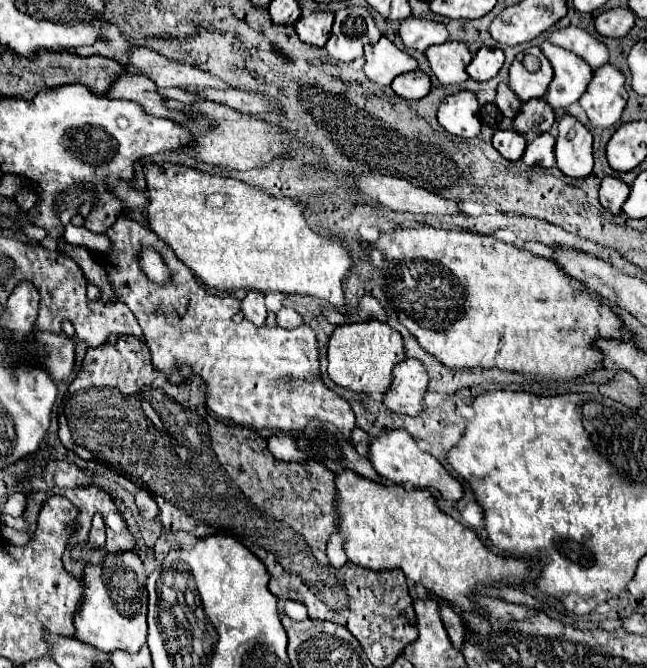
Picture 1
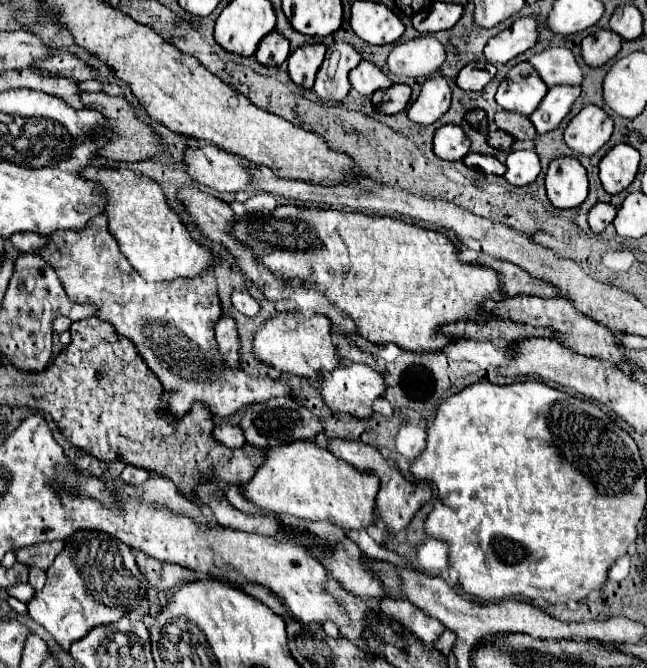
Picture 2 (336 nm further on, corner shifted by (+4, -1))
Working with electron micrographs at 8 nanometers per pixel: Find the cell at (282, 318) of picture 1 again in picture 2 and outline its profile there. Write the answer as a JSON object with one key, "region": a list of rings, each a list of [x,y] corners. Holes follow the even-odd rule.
{"region":[[[235,288],[231,300],[233,300],[233,306],[235,306],[241,314],[245,314],[245,316],[249,316],[249,318],[253,318],[253,316],[259,314],[259,302],[257,302],[247,290]]]}

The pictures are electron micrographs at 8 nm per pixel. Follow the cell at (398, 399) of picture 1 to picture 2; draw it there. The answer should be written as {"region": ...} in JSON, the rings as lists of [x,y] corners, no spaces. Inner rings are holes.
{"region":[[[345,364],[345,366],[339,366],[339,368],[331,370],[329,374],[323,374],[323,380],[319,382],[319,390],[321,390],[323,402],[331,410],[345,412],[345,414],[351,414],[355,418],[371,418],[373,416],[371,404],[377,398],[381,398],[383,390],[385,390],[385,382],[383,382],[381,374],[377,374],[371,366],[365,366],[365,364]]]}

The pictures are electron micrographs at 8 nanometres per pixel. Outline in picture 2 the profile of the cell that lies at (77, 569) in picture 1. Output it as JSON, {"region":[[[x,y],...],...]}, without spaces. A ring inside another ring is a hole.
{"region":[[[39,542],[27,548],[19,548],[15,550],[15,554],[21,564],[39,566],[41,570],[47,570],[61,550],[63,550],[63,542]]]}

